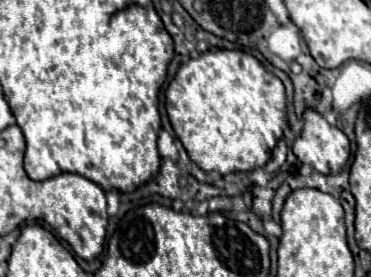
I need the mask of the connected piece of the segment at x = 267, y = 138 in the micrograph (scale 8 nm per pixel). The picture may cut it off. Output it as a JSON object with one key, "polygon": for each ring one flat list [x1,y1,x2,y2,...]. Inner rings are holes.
{"polygon":[[216,48,202,52,198,58,190,58,178,68,174,80,166,88,166,112,190,160,204,172,244,172,264,166,272,154,272,148,282,136,286,124,286,94,280,78,270,74,252,54]]}

